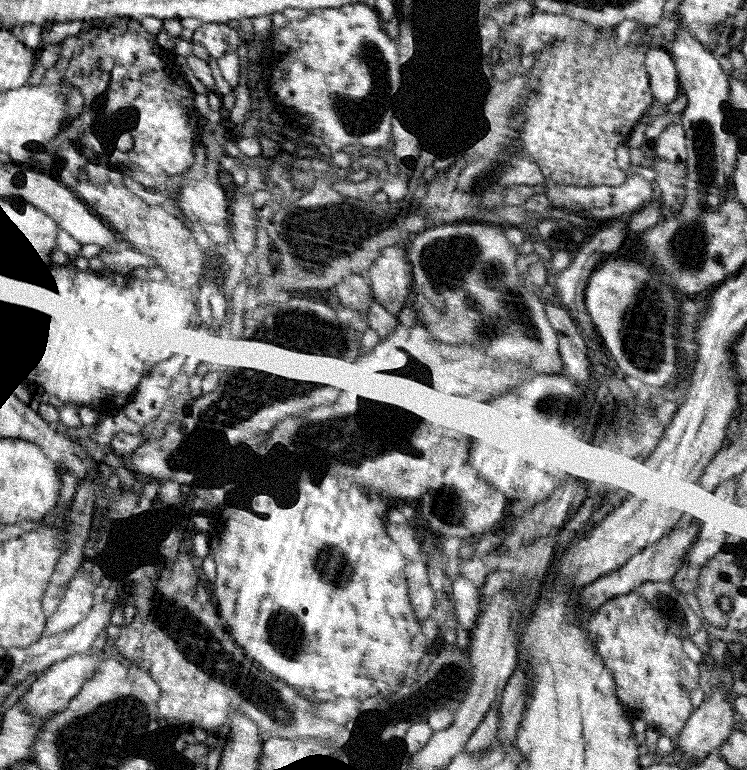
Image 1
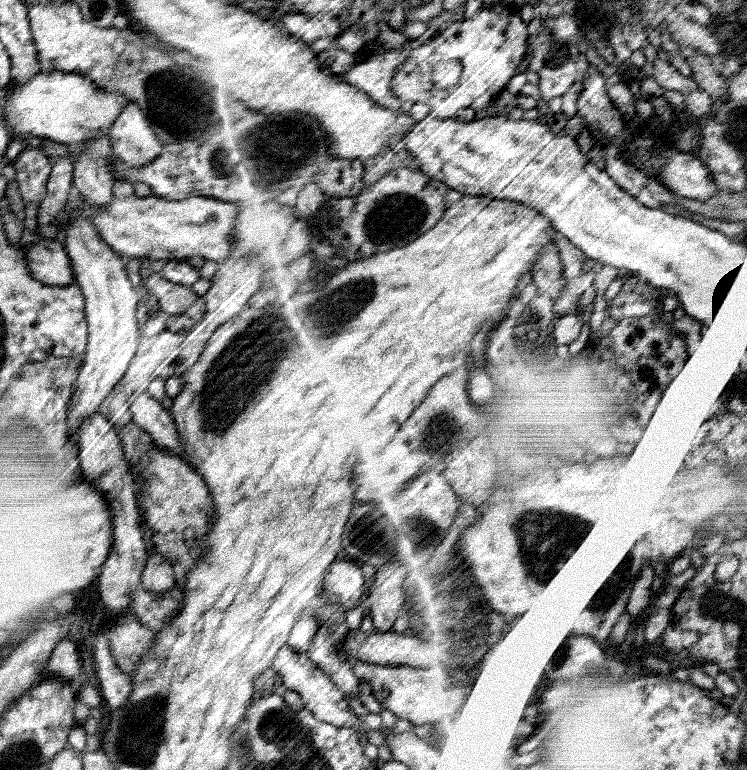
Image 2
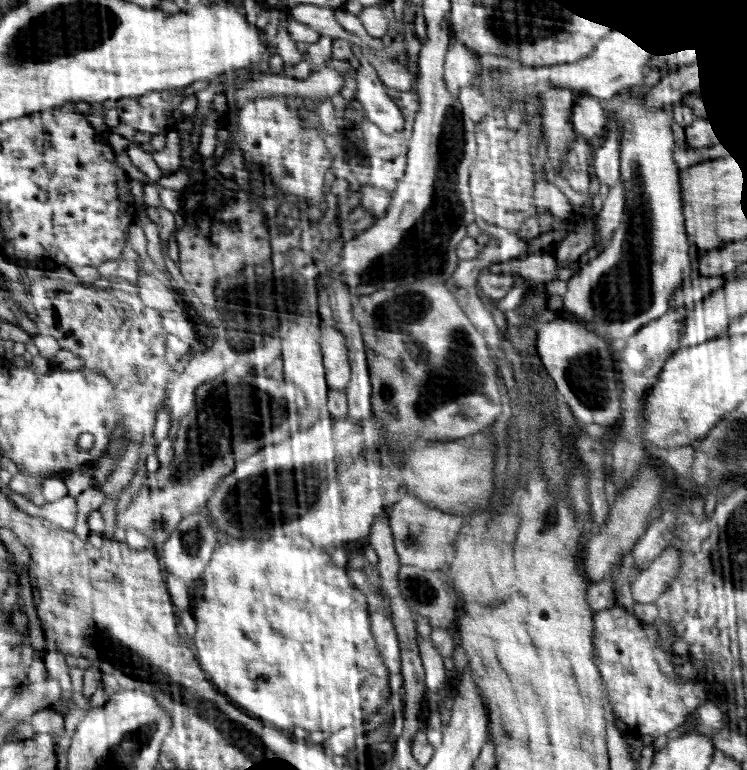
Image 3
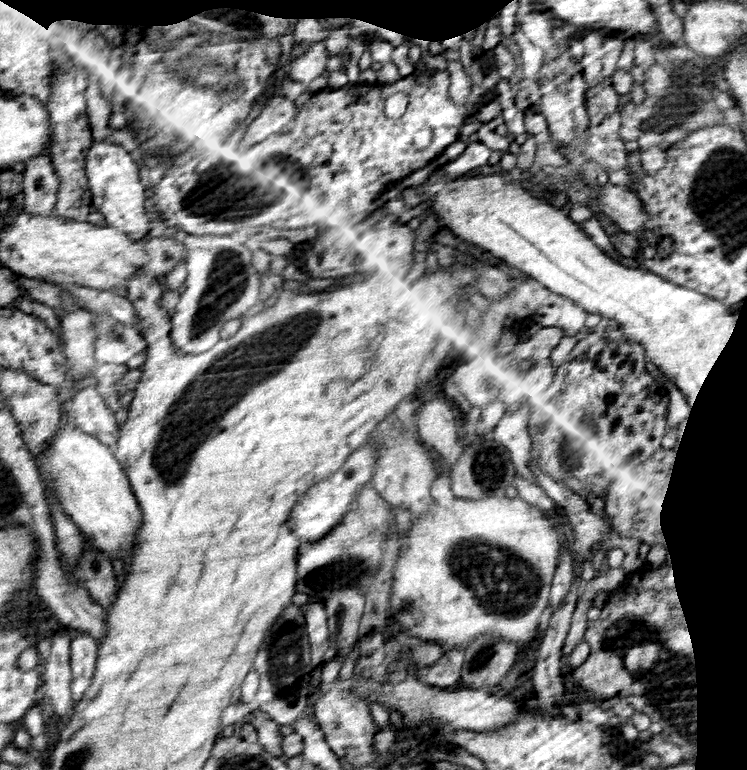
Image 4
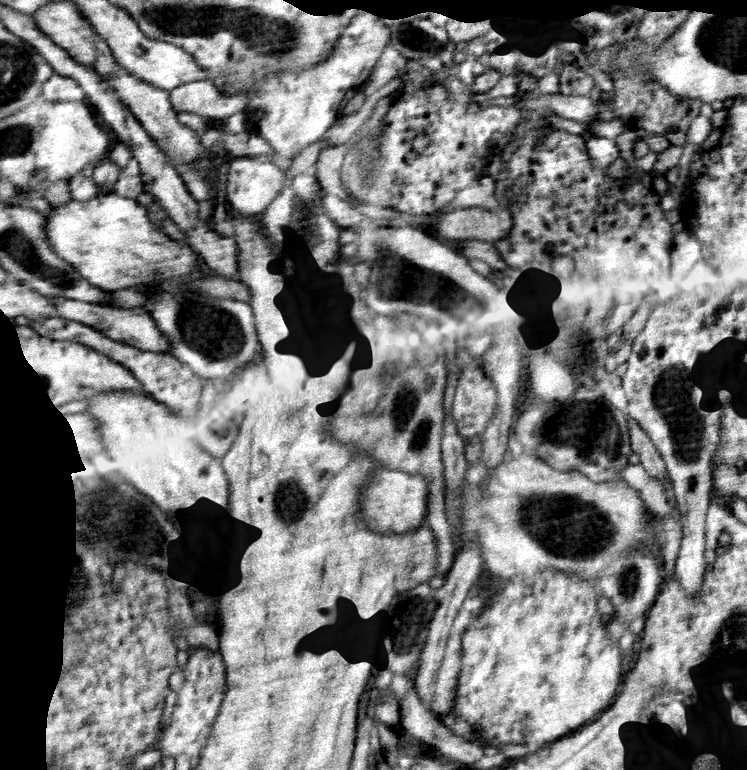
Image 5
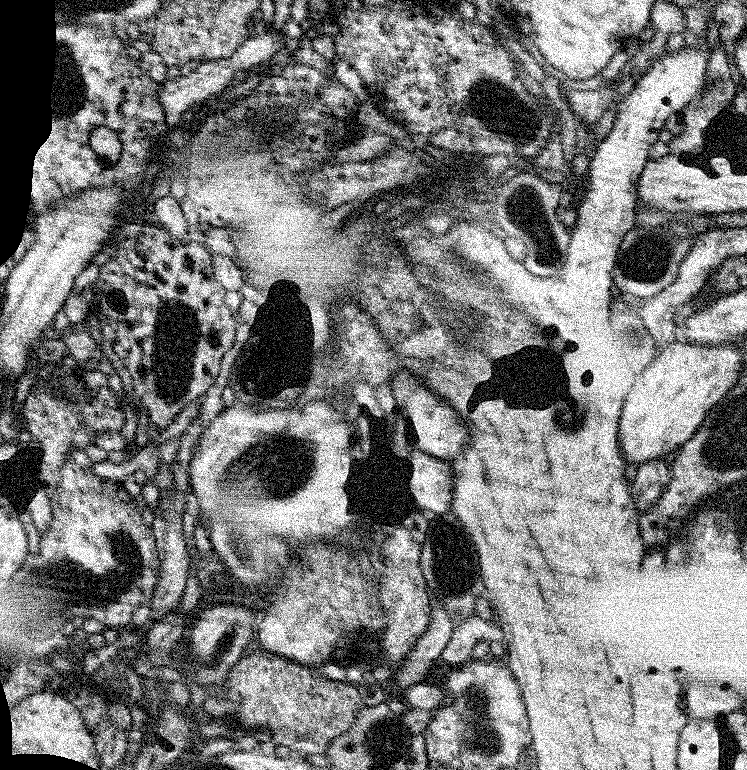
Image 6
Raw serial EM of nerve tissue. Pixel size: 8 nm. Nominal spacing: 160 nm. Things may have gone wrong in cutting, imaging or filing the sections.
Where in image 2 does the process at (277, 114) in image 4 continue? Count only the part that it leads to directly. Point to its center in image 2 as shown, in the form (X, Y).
(371, 76)

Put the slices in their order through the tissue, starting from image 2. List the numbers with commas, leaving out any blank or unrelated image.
2, 4, 6, 5, 3, 1

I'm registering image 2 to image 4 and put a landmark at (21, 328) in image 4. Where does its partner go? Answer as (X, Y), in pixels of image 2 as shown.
(48, 295)

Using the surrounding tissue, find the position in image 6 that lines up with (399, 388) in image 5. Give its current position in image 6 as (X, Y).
(458, 313)

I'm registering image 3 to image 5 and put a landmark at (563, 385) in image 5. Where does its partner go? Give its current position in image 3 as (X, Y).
(243, 367)

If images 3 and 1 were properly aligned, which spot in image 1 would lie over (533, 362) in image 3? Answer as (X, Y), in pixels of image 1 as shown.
(582, 319)

